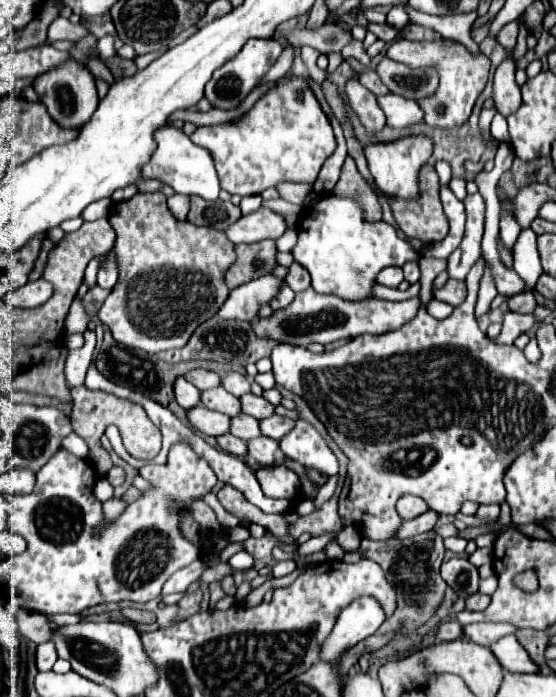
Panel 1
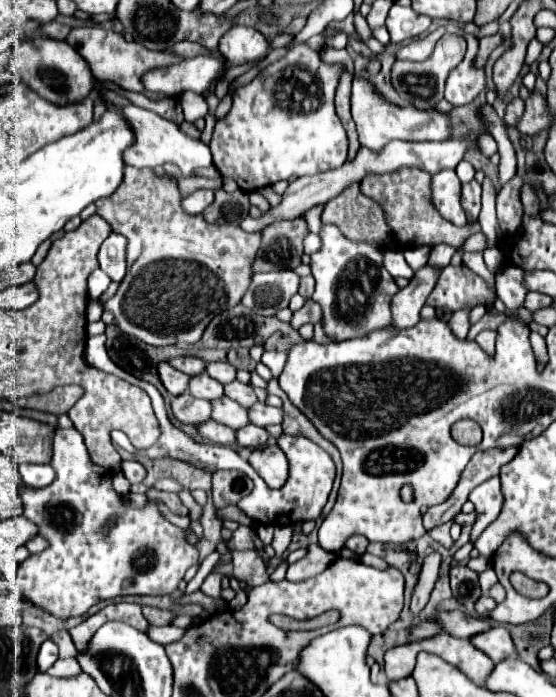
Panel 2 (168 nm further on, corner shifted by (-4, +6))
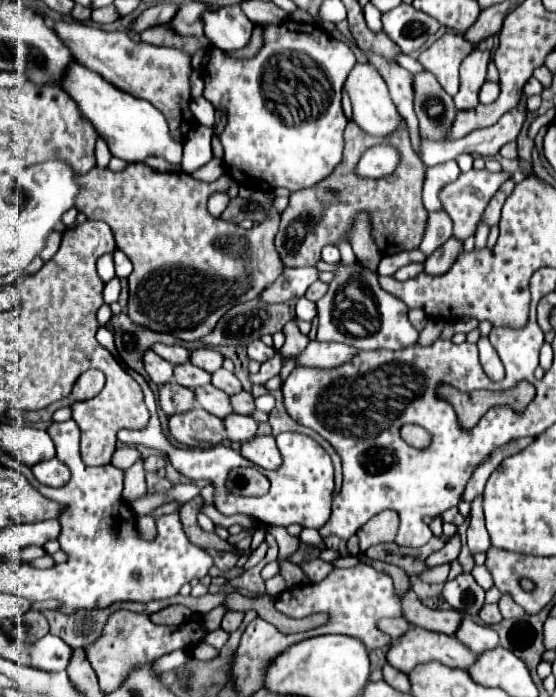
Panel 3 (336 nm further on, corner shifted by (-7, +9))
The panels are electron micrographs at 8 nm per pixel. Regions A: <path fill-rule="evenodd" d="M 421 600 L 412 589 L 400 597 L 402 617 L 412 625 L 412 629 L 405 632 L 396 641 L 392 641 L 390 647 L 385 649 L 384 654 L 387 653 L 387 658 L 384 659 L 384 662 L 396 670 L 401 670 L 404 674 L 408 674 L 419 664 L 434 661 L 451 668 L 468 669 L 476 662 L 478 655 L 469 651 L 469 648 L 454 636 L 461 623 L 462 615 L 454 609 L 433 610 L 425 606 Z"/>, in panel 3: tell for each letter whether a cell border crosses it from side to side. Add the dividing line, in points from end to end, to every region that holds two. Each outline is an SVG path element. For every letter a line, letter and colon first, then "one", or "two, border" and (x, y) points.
A: two, border (412, 626), (424, 627), (432, 631), (453, 635)

